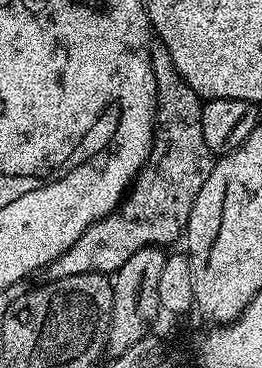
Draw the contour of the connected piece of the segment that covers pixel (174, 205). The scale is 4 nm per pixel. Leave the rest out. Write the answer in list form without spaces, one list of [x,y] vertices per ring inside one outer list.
[[[152,43],[151,65],[155,75],[155,136],[151,139],[151,152],[147,161],[143,163],[143,169],[135,177],[135,183],[131,185],[126,197],[119,201],[119,206],[105,218],[93,222],[83,231],[81,238],[77,238],[77,242],[73,242],[73,246],[65,250],[65,254],[61,254],[52,264],[47,265],[47,280],[60,280],[73,274],[90,272],[114,274],[121,266],[125,266],[125,262],[129,262],[129,258],[137,250],[168,246],[167,244],[173,243],[178,236],[180,239],[187,231],[193,202],[197,202],[197,194],[201,194],[201,186],[205,186],[205,178],[209,178],[213,167],[213,154],[209,146],[205,146],[205,134],[201,134],[204,101],[187,85],[185,78],[181,78],[164,44]]]

